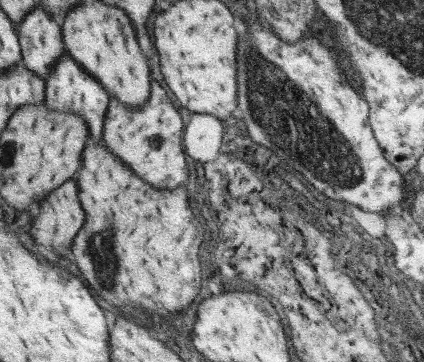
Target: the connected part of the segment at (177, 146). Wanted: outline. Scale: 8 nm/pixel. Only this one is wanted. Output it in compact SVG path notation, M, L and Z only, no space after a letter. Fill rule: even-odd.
M153 82L151 98L145 106L127 106L118 98L110 97L104 118L102 142L123 164L147 184L155 188L177 188L187 182L187 160L183 138L183 118L171 104L167 92Z

